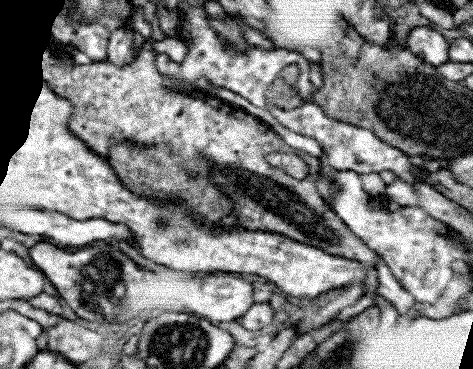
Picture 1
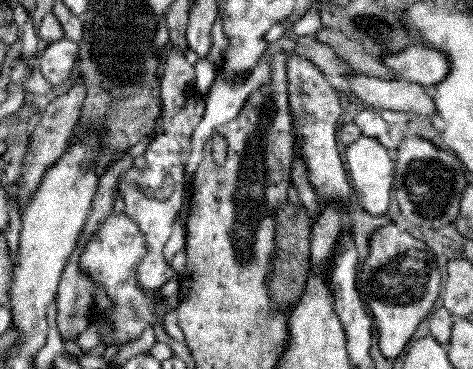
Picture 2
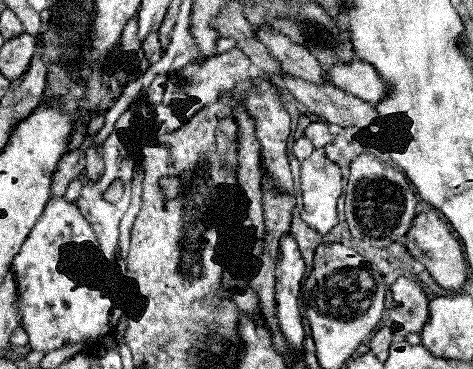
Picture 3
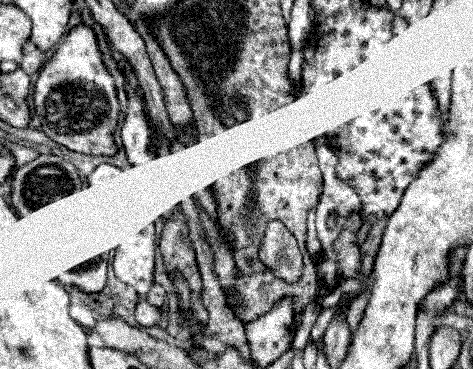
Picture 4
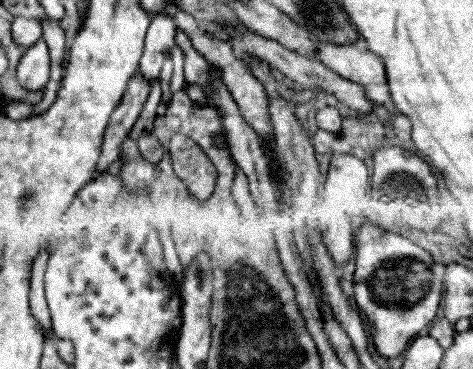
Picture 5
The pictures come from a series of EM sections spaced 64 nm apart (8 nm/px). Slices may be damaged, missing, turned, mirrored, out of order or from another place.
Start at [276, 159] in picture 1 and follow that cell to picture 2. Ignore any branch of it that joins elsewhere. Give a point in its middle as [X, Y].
[220, 147]

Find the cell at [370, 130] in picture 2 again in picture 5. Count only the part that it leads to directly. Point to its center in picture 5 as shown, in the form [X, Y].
[328, 119]

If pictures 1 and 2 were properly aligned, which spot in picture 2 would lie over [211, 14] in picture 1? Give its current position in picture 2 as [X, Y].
[106, 276]

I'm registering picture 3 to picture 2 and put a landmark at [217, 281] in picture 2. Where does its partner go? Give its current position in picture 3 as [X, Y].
[159, 285]

